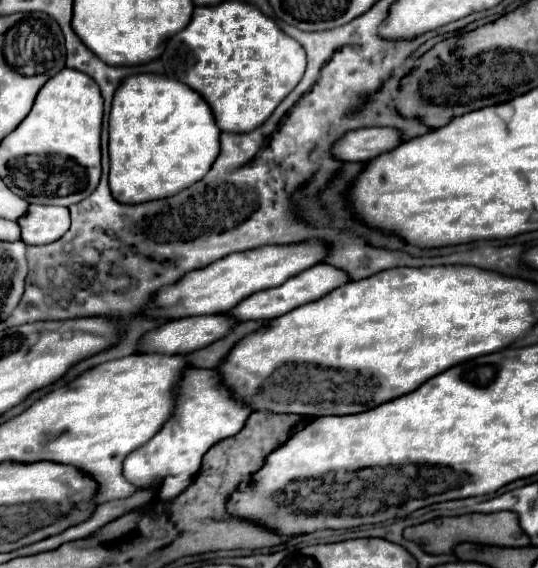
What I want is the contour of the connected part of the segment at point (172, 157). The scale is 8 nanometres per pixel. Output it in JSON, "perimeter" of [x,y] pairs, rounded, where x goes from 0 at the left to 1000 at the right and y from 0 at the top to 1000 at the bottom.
{"perimeter":[[[255,130],[240,134],[217,169],[203,201],[203,335],[225,359],[262,359],[299,352],[340,338],[381,310],[407,268],[407,225],[396,218],[388,187],[351,151],[310,137],[303,130]]]}

